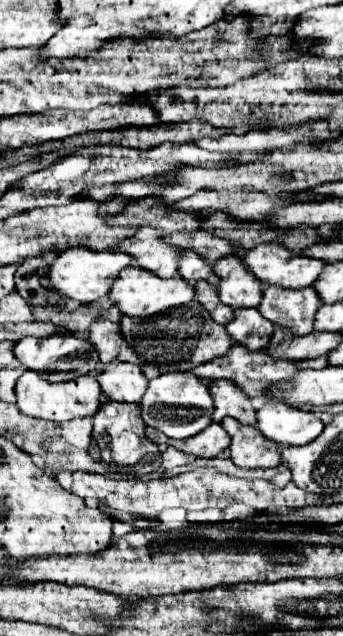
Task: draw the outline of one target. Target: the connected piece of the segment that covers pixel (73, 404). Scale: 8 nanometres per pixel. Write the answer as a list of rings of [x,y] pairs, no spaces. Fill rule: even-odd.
[[[24,371],[24,375],[16,383],[16,397],[18,397],[20,411],[24,415],[48,419],[48,421],[56,421],[56,423],[94,415],[100,407],[100,393],[102,393],[102,389],[98,389],[98,381],[90,373],[86,377],[76,377],[74,381],[50,385],[50,381],[42,381],[42,377],[38,377],[38,373]]]

